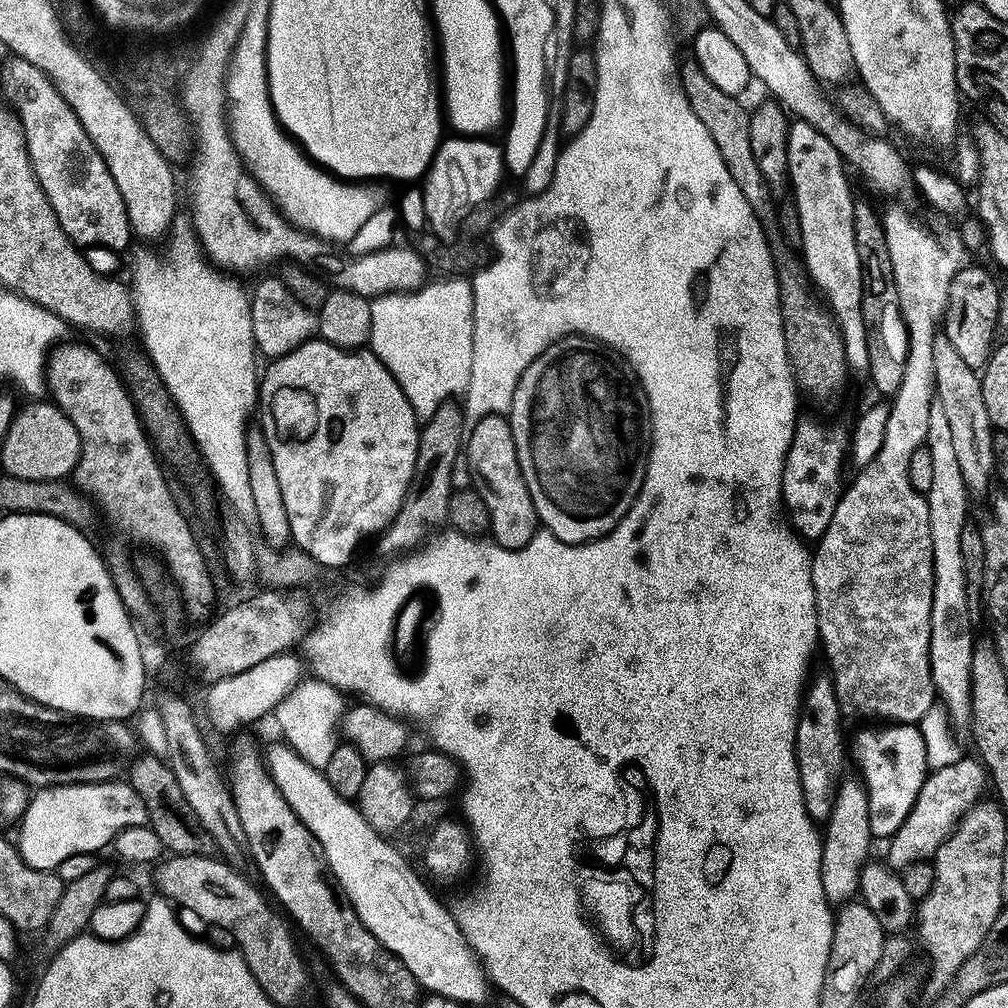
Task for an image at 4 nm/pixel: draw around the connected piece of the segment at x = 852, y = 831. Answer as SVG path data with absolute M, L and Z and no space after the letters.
M859 778L848 779L841 779L836 787L834 806L826 821L828 829L822 832L822 890L832 906L847 904L859 893L860 872L869 861L868 851L874 845L864 781Z

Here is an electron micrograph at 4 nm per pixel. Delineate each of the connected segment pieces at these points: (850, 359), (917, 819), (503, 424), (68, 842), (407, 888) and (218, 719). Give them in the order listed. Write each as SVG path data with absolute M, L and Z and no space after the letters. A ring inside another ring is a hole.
M805 120L789 123L786 158L790 197L797 204L802 230L800 252L808 269L808 279L840 327L847 367L867 369L866 322L862 318L862 266L858 262L858 246L854 246L856 200L848 185L846 165L838 150L834 150L830 138L814 130L814 126Z
M961 758L929 771L910 814L906 814L906 822L902 822L900 829L887 841L886 860L893 869L903 870L912 864L931 861L960 819L985 795L986 769L979 759L971 759Z
M507 415L488 416L481 421L473 423L467 429L466 439L462 445L462 460L469 470L471 487L486 502L486 510L490 514L490 536L502 548L521 548L532 541L538 531L538 521L534 502L530 498L530 490L522 478L522 470L518 463L518 454L514 446L514 434L508 425Z
M127 781L60 784L37 789L31 795L18 824L20 834L16 837L16 845L24 864L32 869L56 870L57 876L68 883L88 873L91 865L60 865L62 862L96 850L104 844L109 845L122 829L143 826L147 820L148 811L144 801Z
M287 743L272 744L266 748L266 767L272 775L274 786L290 804L290 810L298 814L298 818L318 838L322 850L326 854L328 871L336 879L336 883L344 891L345 898L357 912L357 916L366 926L366 930L377 939L386 951L395 955L413 975L421 989L437 996L445 996L457 1000L462 1006L480 1004L488 996L490 981L485 973L484 965L478 959L472 947L466 942L456 919L452 917L449 905L443 904L430 889L424 885L425 877L412 869L412 864L385 838L362 818L359 808L351 799L340 797L330 786L321 769L304 761L295 749Z
M291 651L280 652L274 658L266 658L266 662L262 662L258 666L250 666L250 670L242 670L242 674L234 674L230 678L222 678L216 684L211 685L211 687L207 689L209 691L208 697L206 697L204 700L204 708L206 711L208 711L209 722L212 723L213 726L216 727L217 730L220 732L232 732L233 731L232 733L235 733L237 730L240 730L240 729L235 730L235 728L240 728L243 726L243 724L248 724L251 722L251 720L256 720L259 718L259 716L266 715L267 712L268 712L268 715L275 713L277 706L281 704L283 700L285 700L290 693L296 691L298 685L301 683L301 680L302 680L302 675L300 676L300 664L302 668L301 657L299 655L296 655L297 657L292 656L292 655L296 655L296 654L293 654Z

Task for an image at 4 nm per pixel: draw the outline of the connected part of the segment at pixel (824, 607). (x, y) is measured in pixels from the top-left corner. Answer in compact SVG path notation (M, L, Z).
M896 204L882 212L886 250L890 250L890 266L894 266L894 286L898 286L898 302L908 327L908 357L902 386L891 397L885 441L878 454L855 473L852 485L843 489L834 518L826 526L826 534L811 553L812 585L816 599L816 631L818 644L828 659L827 671L840 703L841 713L865 716L868 722L916 724L937 701L932 686L930 664L931 602L934 595L934 551L930 540L930 510L925 493L914 490L910 482L910 458L914 450L925 447L930 406L936 394L934 378L934 338L948 309L950 282L958 263L903 208Z

